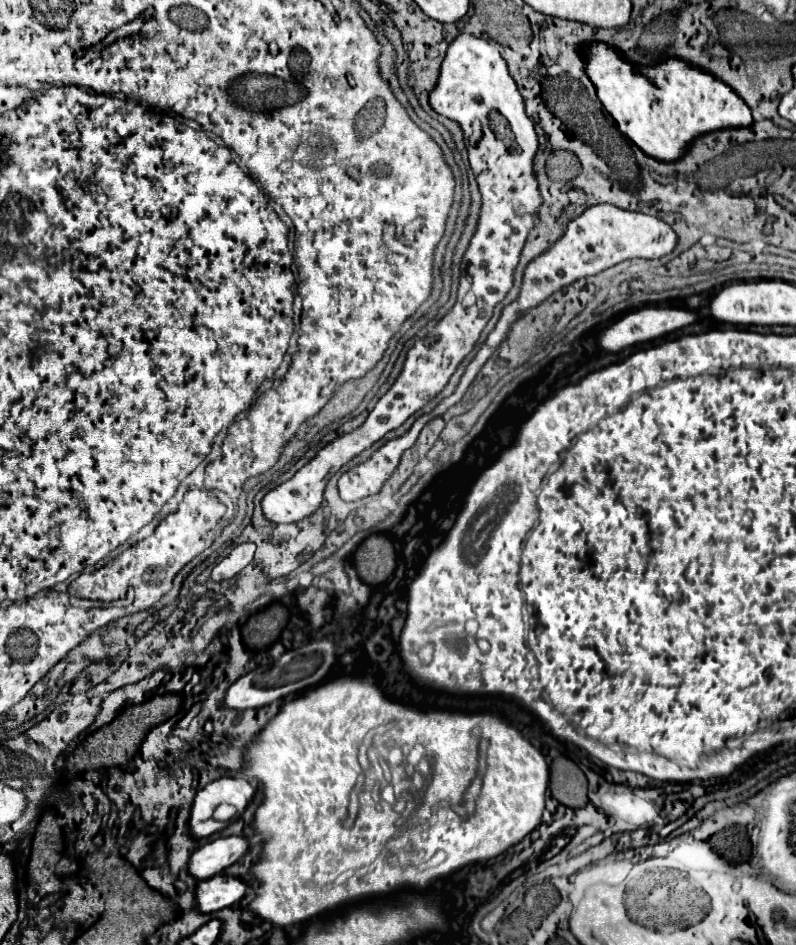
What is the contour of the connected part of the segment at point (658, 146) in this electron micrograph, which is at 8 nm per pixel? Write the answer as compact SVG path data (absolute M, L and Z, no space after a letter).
M592 44L592 48L580 48L580 58L584 60L586 76L594 84L596 94L606 112L618 124L618 130L652 158L666 162L676 160L684 154L684 148L688 148L688 144L704 132L712 132L716 128L744 128L752 124L748 104L738 94L734 94L728 84L676 56L656 66L634 66L618 48L610 44Z

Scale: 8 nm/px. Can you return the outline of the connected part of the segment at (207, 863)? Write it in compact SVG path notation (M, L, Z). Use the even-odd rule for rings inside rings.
M222 836L200 844L188 858L186 872L194 880L206 880L220 874L234 862L238 862L248 850L248 842L240 836Z

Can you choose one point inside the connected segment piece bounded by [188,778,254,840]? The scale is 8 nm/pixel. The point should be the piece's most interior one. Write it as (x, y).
(236, 791)

